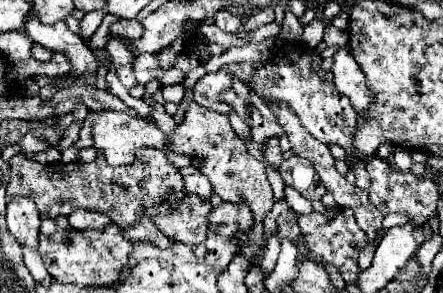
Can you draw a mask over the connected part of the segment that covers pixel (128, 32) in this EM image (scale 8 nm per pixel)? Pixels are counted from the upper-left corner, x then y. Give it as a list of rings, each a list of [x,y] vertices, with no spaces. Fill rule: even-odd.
[[[118,19],[114,25],[110,25],[110,37],[118,35],[134,41],[142,37],[142,23],[138,23],[138,19]]]

